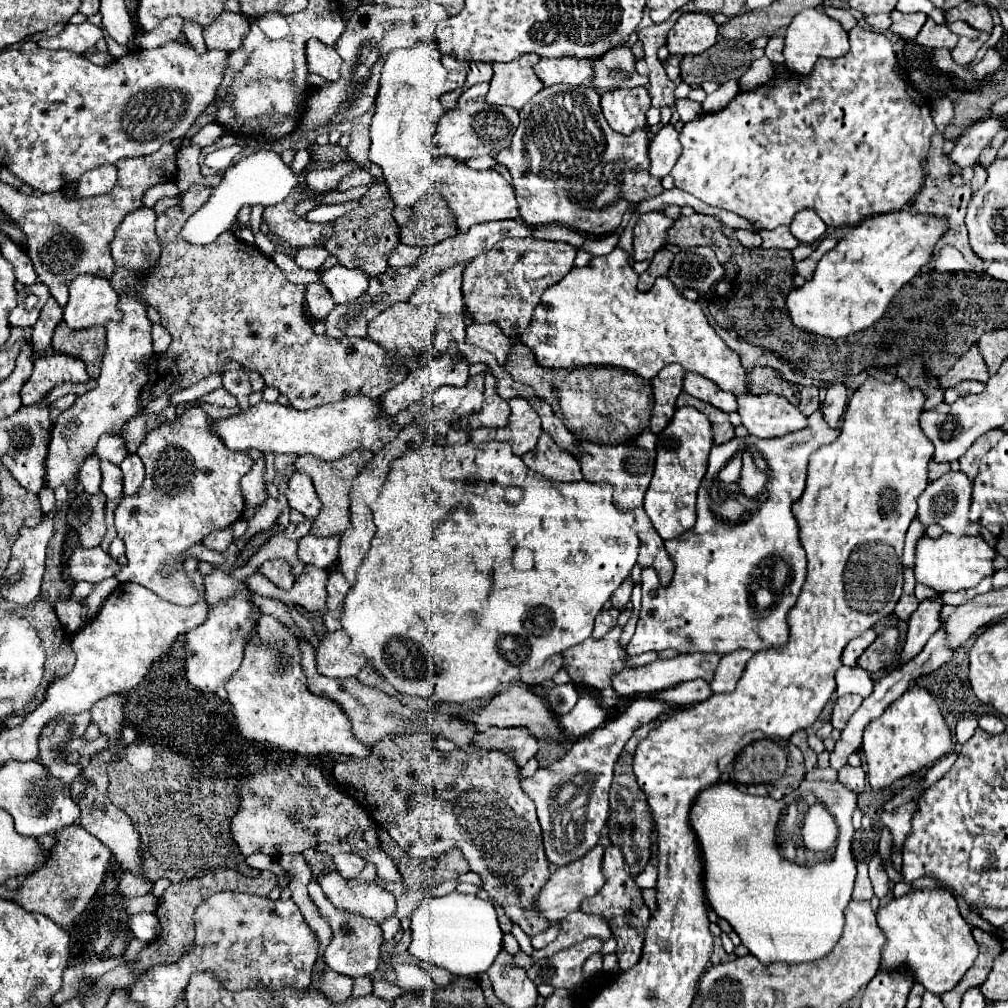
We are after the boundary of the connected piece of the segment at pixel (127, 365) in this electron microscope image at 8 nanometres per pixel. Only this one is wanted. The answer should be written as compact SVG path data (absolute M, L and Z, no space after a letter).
M129 295L119 297L119 311L123 319L119 323L111 321L105 325L107 329L107 349L103 355L101 375L97 379L97 387L89 393L77 397L73 407L63 411L53 425L51 443L47 453L47 485L57 489L65 485L69 493L75 493L77 471L83 461L95 453L95 445L103 433L119 431L129 417L139 413L139 393L147 383L145 359L153 355L151 349L151 321L147 319L147 305L131 299Z

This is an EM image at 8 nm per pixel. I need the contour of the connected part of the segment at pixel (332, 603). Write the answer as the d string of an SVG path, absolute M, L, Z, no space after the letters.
M339 571L331 573L331 577L327 581L327 593L329 593L329 597L327 597L327 609L329 611L335 611L335 609L339 609L343 605L343 599L345 599L349 587L351 585L347 583L347 579Z

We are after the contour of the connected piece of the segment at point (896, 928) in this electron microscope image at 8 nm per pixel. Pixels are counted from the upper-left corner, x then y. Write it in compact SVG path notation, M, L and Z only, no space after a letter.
M911 889L903 897L895 897L877 911L877 925L885 933L881 969L913 969L915 983L921 983L931 993L951 991L979 955L971 935L971 925L959 913L955 897L939 889Z

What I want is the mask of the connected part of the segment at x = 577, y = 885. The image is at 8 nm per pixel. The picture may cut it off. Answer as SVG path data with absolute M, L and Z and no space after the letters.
M597 845L593 847L583 859L563 867L563 869L557 869L549 881L543 885L543 889L539 891L539 897L535 897L535 909L549 921L549 923L555 923L555 921L561 921L567 917L567 913L571 911L577 911L579 909L579 903L591 895L595 895L601 887L603 887L603 873L601 873L601 859L603 859L603 847Z

